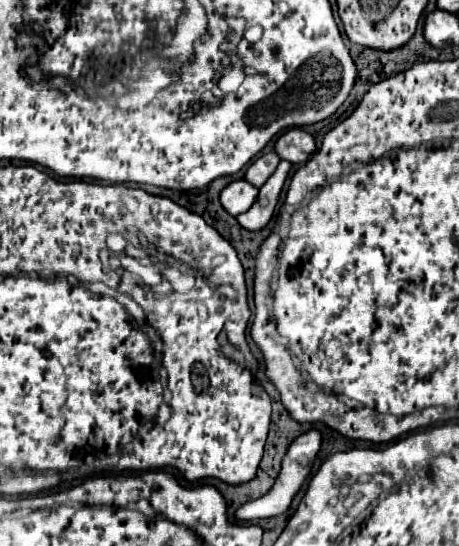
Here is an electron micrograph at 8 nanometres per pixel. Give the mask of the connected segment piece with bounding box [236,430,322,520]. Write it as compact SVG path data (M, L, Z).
M308 430L304 434L300 434L286 450L284 454L284 460L282 460L282 468L280 468L280 474L274 482L274 486L264 494L260 496L258 500L252 500L248 504L244 504L238 512L236 512L236 518L238 520L260 520L260 518L270 518L270 516L278 516L278 514L284 514L288 510L288 506L292 504L292 498L296 496L296 492L300 490L302 482L308 478L308 474L312 472L312 466L314 466L314 458L320 450L320 444L322 444L322 434L318 430Z

